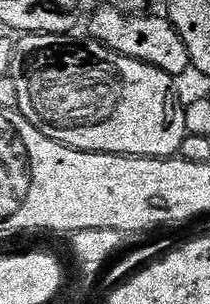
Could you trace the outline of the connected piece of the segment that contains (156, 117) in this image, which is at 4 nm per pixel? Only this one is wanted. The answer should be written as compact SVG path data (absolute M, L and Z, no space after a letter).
M84 38L85 40L73 40L70 44L61 44L65 42L53 42L50 48L45 48L33 60L33 65L29 68L29 73L25 77L17 80L19 86L19 102L16 109L23 118L27 118L27 122L31 122L31 126L35 126L35 130L39 130L39 134L43 134L47 138L51 138L55 142L65 144L69 148L77 148L80 152L106 152L107 154L115 154L116 156L142 156L143 158L151 158L152 160L164 160L173 158L180 153L181 143L187 135L185 130L185 104L183 100L177 97L177 88L174 77L168 76L163 70L159 70L150 64L139 62L135 58L127 58L123 54L119 54L115 50L111 50L107 46L103 46L99 41L92 38Z

